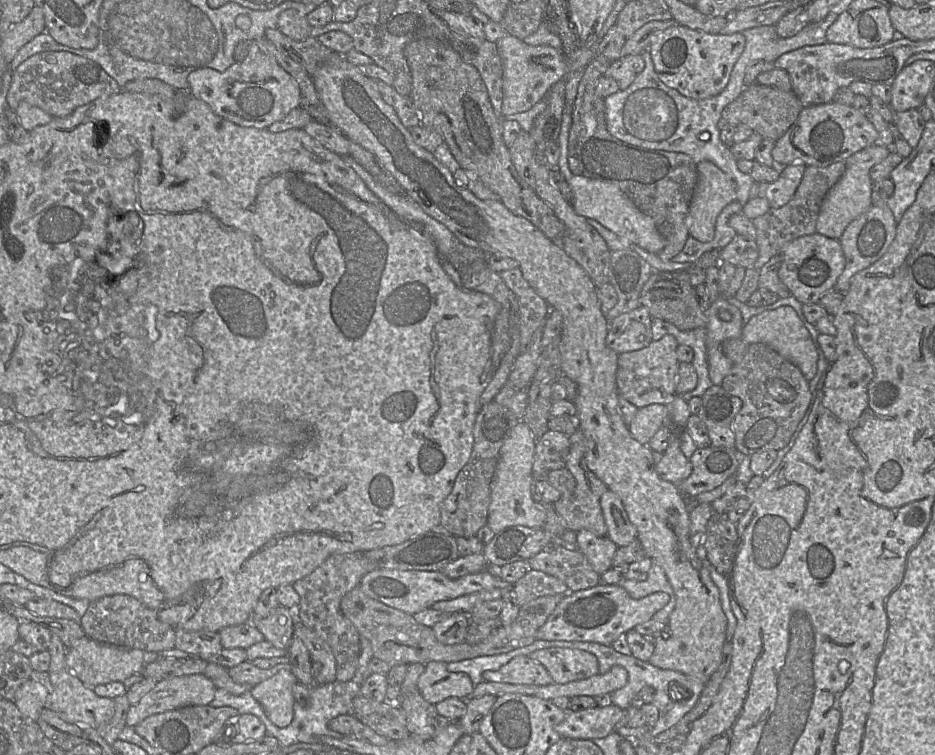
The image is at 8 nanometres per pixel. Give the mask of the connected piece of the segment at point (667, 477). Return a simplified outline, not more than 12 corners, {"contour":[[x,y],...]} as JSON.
{"contour":[[671,440],[656,462],[657,474],[678,486],[692,472],[690,460]]}

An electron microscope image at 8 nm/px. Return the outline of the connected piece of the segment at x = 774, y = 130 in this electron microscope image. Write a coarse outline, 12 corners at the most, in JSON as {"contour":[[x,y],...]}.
{"contour":[[754,83],[721,118],[777,141],[803,108],[793,91]]}

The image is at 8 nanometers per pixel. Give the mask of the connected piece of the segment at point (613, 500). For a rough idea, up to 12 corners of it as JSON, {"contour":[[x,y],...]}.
{"contour":[[607,489],[600,506],[618,547],[637,538],[619,497]]}

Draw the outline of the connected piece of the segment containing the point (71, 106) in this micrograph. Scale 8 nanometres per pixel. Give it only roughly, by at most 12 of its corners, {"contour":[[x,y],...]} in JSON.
{"contour":[[69,52],[35,54],[12,71],[7,107],[65,117],[118,83]]}

